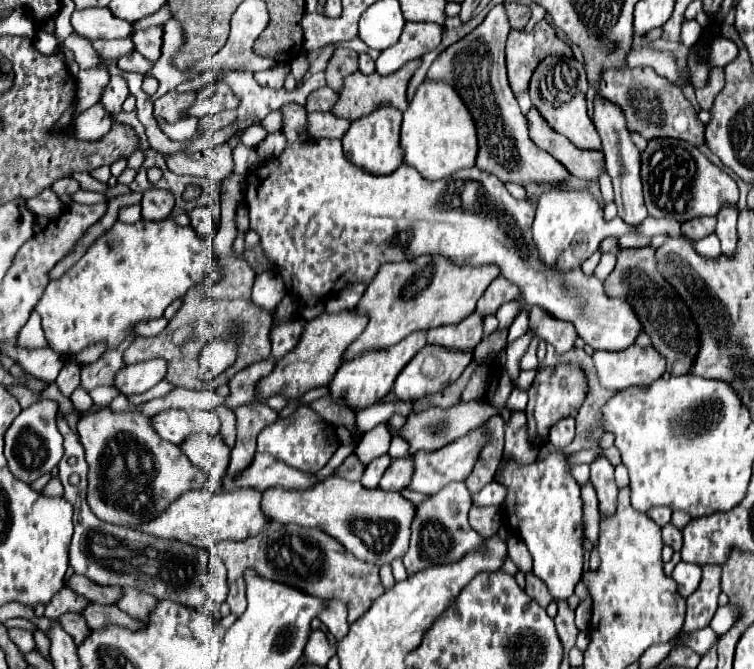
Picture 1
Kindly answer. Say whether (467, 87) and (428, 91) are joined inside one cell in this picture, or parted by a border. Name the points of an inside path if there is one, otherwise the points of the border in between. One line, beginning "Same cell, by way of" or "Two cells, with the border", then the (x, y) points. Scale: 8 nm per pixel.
Two cells, with the border (426, 79), (430, 81), (442, 80), (450, 84), (459, 93), (469, 112), (473, 115), (479, 143), (476, 166)

